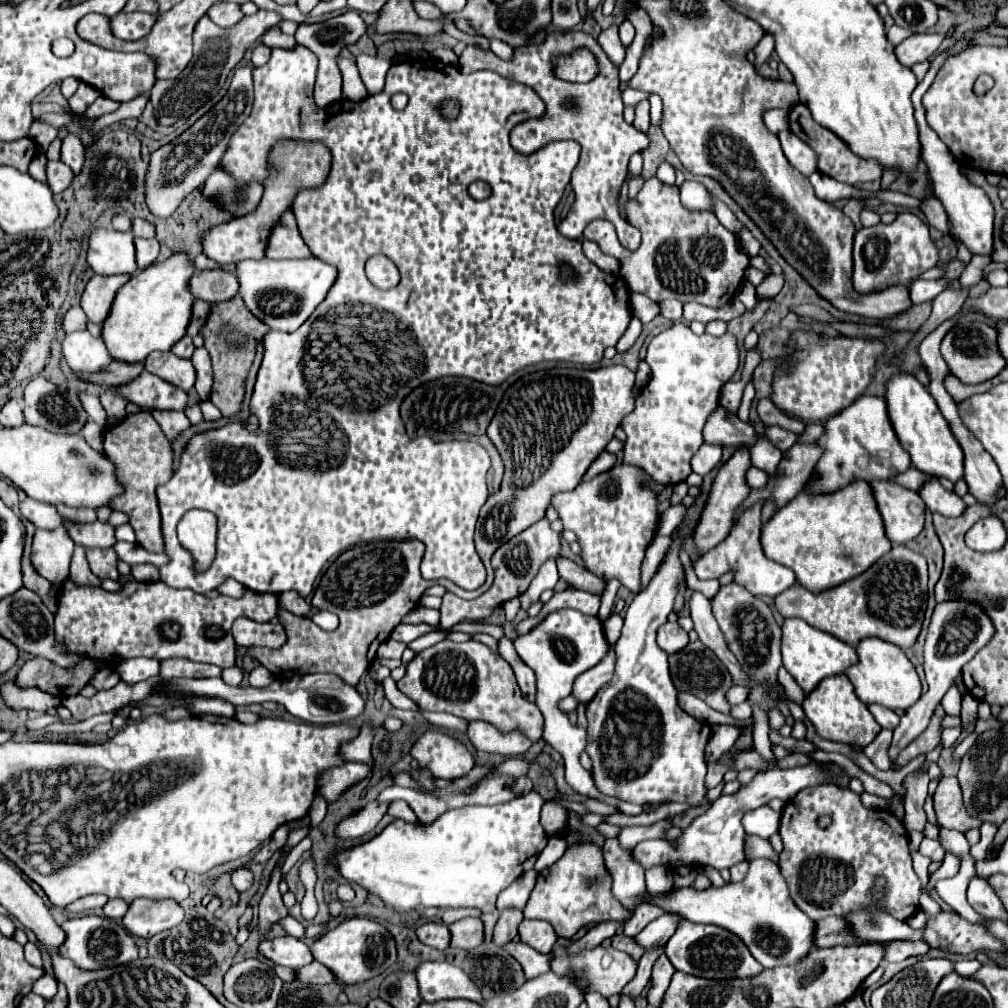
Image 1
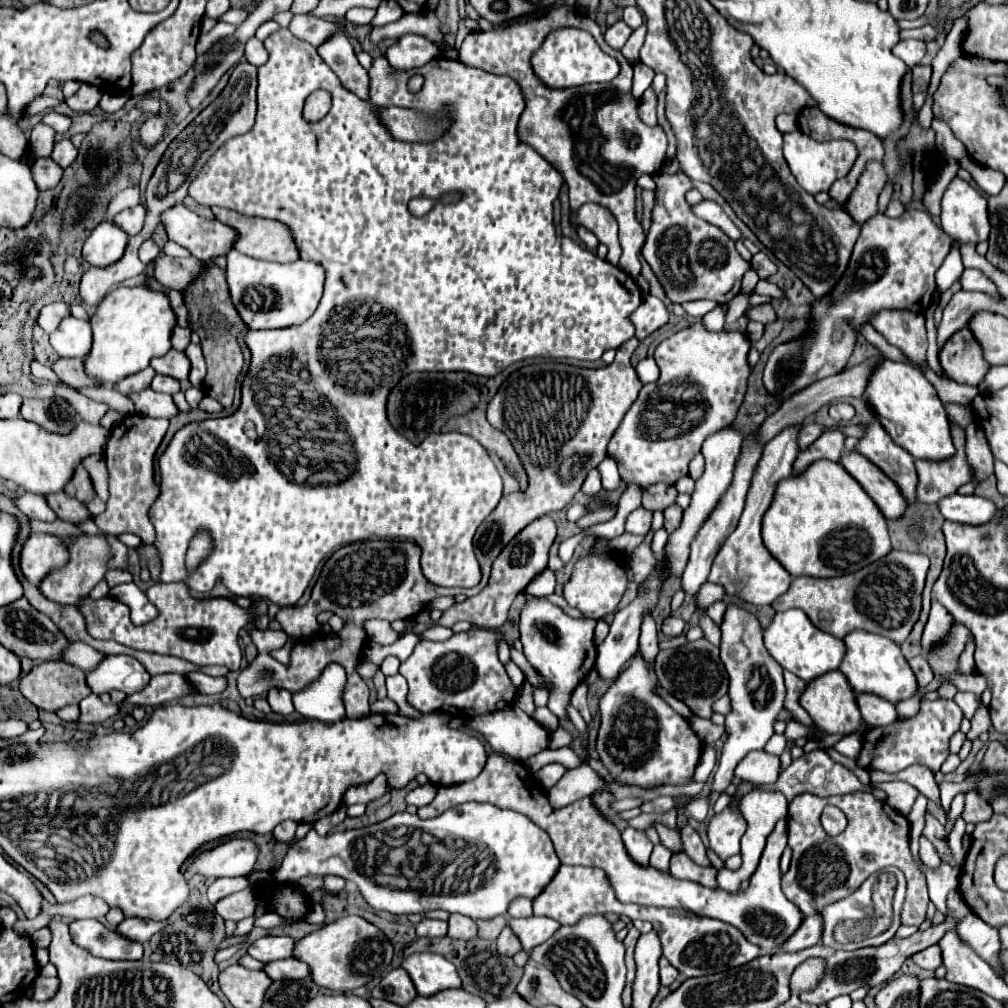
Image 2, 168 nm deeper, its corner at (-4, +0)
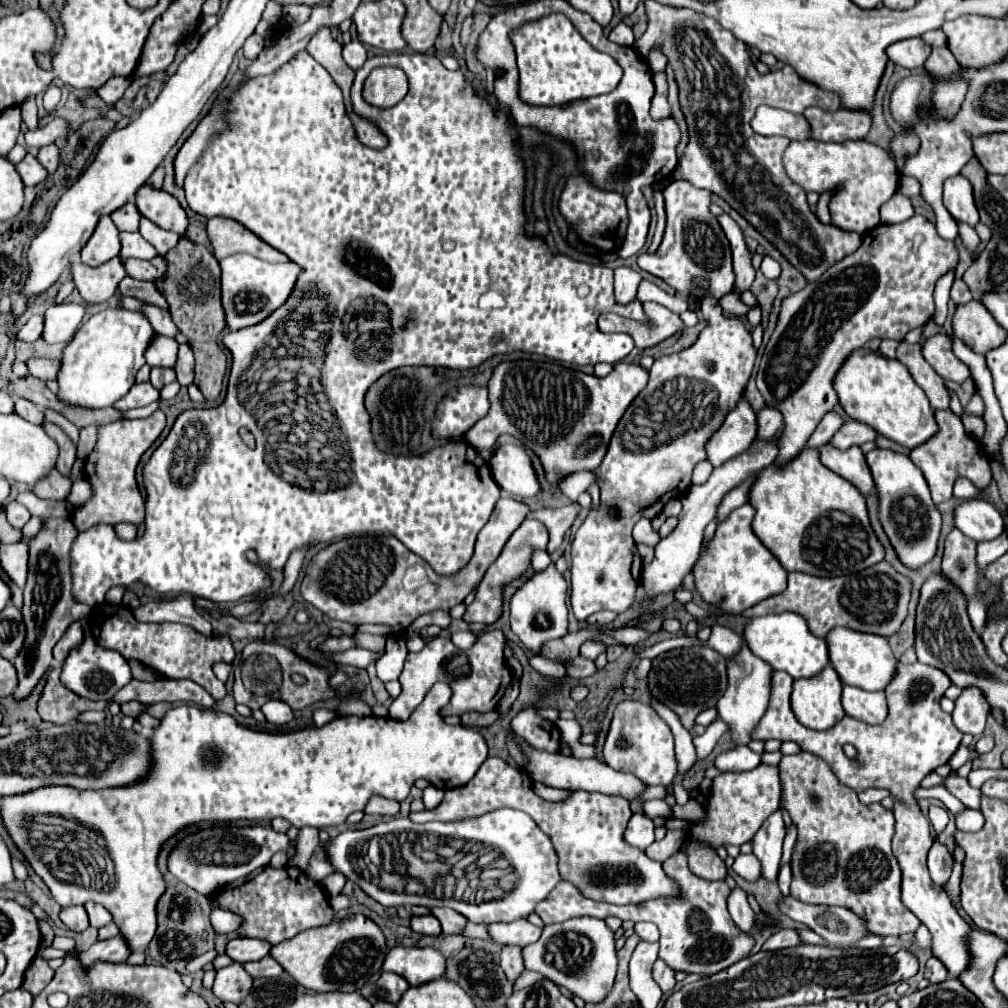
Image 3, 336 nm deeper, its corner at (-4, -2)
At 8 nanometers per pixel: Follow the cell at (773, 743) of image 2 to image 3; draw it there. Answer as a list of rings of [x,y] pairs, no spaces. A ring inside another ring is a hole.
[[[739,745],[715,757],[715,767],[719,771],[747,771],[761,763],[761,755],[753,753],[749,747]]]

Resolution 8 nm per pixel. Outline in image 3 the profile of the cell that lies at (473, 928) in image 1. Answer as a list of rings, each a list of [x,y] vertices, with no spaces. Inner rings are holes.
[[[431,907],[429,911],[431,911],[431,915],[435,915],[441,921],[443,933],[447,933],[447,935],[461,933],[467,923],[467,919],[463,919],[461,913],[457,913],[455,909],[449,909],[449,907]]]

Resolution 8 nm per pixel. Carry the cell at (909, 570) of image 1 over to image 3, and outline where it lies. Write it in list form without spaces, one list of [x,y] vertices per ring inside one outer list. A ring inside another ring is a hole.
[[[885,561],[855,575],[841,575],[841,577],[829,577],[829,579],[793,571],[789,573],[787,589],[783,593],[763,599],[761,603],[743,611],[741,615],[757,617],[767,613],[793,611],[807,621],[809,631],[815,637],[825,637],[825,633],[829,633],[833,627],[849,627],[855,631],[889,637],[897,633],[897,629],[901,627],[907,615],[909,589],[911,589],[911,583]]]

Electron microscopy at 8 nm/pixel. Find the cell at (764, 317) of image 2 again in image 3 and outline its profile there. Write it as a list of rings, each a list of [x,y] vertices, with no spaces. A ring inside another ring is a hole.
[[[731,291],[731,293],[723,295],[723,297],[719,299],[719,303],[721,303],[721,307],[723,307],[727,313],[737,315],[737,317],[747,315],[747,311],[751,309],[751,307],[747,307],[747,305],[743,305],[743,303],[741,303],[741,299],[739,299],[739,295],[737,295],[735,291]]]

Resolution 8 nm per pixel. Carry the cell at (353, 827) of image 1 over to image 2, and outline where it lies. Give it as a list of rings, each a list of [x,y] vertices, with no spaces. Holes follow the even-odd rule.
[[[433,783],[419,785],[419,787],[415,787],[413,791],[407,793],[405,803],[407,803],[407,805],[415,805],[415,807],[423,807],[423,805],[429,803],[431,797],[435,797],[435,791],[437,791],[437,787],[435,787]]]

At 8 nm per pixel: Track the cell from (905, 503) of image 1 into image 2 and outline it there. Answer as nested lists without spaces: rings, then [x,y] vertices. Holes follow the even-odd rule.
[[[855,451],[843,453],[839,461],[859,481],[859,485],[877,503],[877,507],[889,521],[897,521],[905,515],[907,499],[903,497],[897,483],[891,481],[877,465]]]

